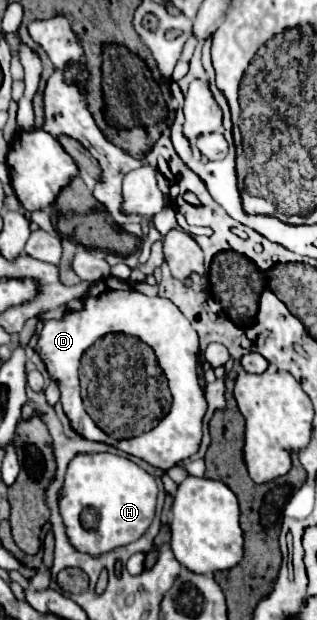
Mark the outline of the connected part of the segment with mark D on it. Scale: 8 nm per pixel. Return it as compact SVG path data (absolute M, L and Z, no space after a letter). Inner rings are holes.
M108 277L100 283L94 283L88 289L82 311L76 313L70 311L60 321L44 323L44 329L38 339L38 351L48 367L50 377L56 379L60 385L64 413L70 417L72 427L82 437L92 441L112 443L120 451L140 457L160 469L170 469L178 461L188 459L198 451L202 439L202 415L206 413L208 407L198 381L198 335L192 329L190 321L178 311L178 307L172 301L162 297L146 297L136 289L132 289L128 283ZM106 333L126 333L150 345L158 357L158 365L162 367L174 397L170 413L152 431L122 441L108 439L108 435L86 413L80 397L80 381L78 381L80 357L90 345L94 345Z

